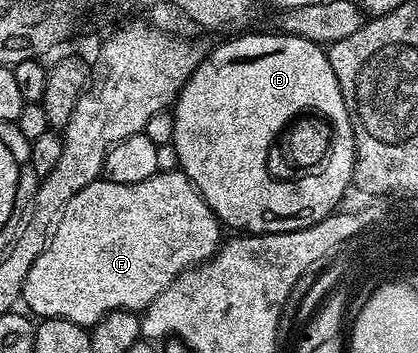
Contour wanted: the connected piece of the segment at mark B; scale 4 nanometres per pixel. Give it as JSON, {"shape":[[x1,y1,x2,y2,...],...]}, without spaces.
{"shape":[[270,32,271,34,243,34,231,36,228,42,223,42,216,48,212,54,208,53,203,61,199,63,199,67,191,73,187,83,183,89,179,91,178,98,173,103,173,115,175,119,175,131,173,132,172,142,177,148,177,160,179,161,179,169,183,171,186,178,191,181,197,189,199,195,205,200,205,204,209,204,209,208,219,217,220,223,224,227,232,226,232,231,246,232,248,234,280,234,281,232,293,232,301,228,309,228,313,224,317,224,321,220,325,220,325,216,336,213,339,201,343,198,343,193,347,189,352,189,353,179,355,176,355,154,345,154,345,152,333,152,331,154,331,162,327,162,327,169,318,173,316,177,309,177,304,181,291,183,279,181,274,176,269,175,265,170,265,158,269,152,268,142,271,142,272,134,275,134,279,126,282,126,286,117,295,114,297,110,303,107,316,107,324,112,335,112,335,108,347,108,345,104,345,96,341,96,341,84,337,84,337,76,333,76,333,64,329,64,326,49,318,46,315,42,305,40,301,36,293,36,292,34,281,34,278,32]]}

